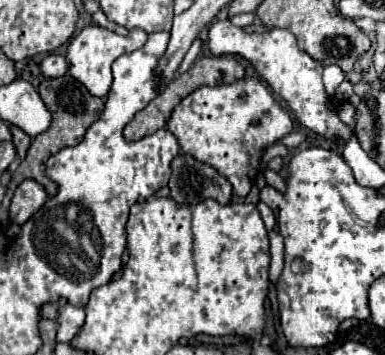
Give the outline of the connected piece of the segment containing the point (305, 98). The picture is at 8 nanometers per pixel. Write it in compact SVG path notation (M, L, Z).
M215 22L209 28L209 42L207 42L211 54L221 56L221 54L239 54L247 58L255 70L269 82L269 86L289 104L289 108L295 112L297 120L307 126L309 130L331 138L339 134L343 140L351 138L351 128L347 128L339 116L337 110L329 110L327 106L327 94L325 86L321 80L323 66L321 62L313 60L307 52L299 50L297 42L293 40L293 34L285 28L273 28L269 32L261 34L247 34L241 28L233 26L231 22Z

